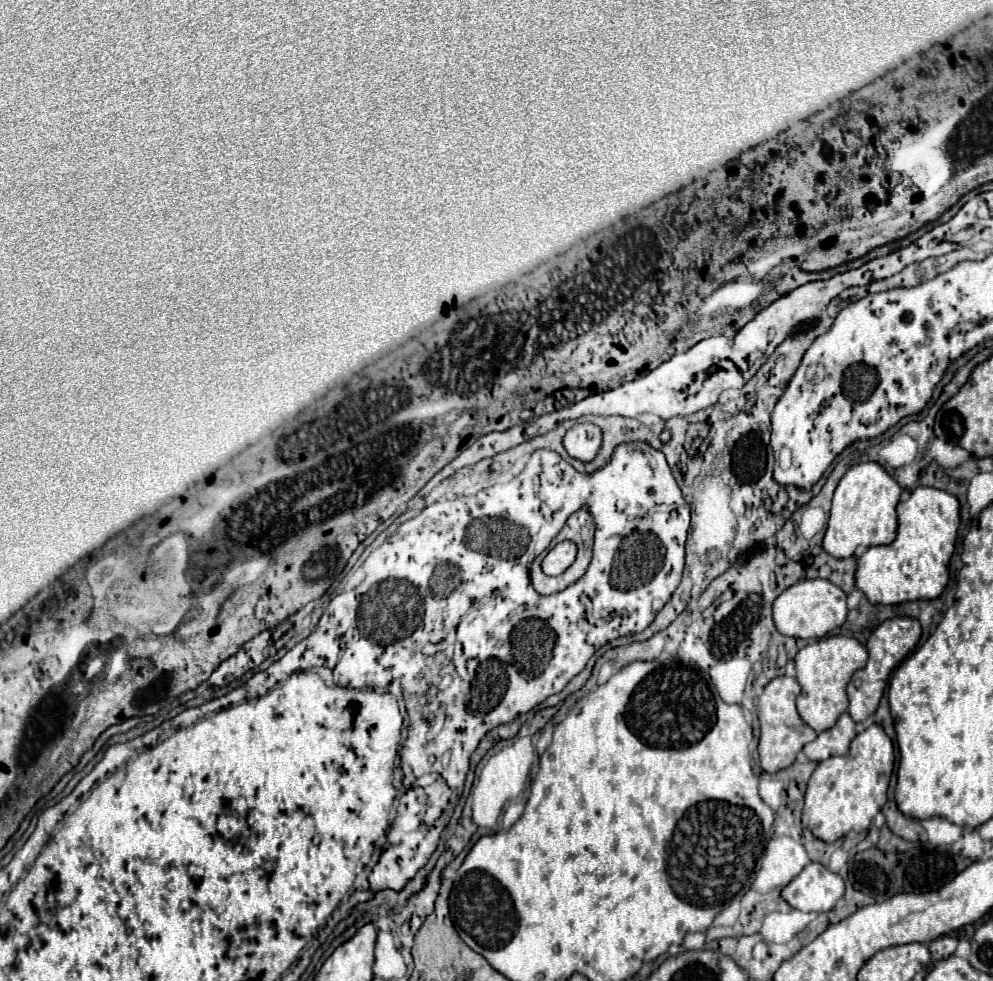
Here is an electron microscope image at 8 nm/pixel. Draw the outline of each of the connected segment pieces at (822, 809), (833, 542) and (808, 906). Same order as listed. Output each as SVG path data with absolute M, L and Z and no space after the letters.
M871 725L859 733L853 739L847 755L821 761L811 775L805 791L803 825L823 843L837 841L849 831L861 833L869 829L873 817L885 805L893 761L893 743L879 725Z
M867 461L853 465L835 489L823 549L835 559L847 559L855 555L857 547L891 545L897 537L895 507L899 503L901 491L903 489L897 485L897 481L879 463Z
M819 863L807 865L785 889L783 899L805 913L825 913L843 897L843 879Z

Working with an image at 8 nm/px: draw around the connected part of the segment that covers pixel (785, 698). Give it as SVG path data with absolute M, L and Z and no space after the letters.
M775 677L763 691L763 695L757 699L757 717L761 723L761 737L759 737L759 759L761 767L767 773L777 773L785 767L789 767L797 753L817 737L817 733L799 717L795 709L795 699L799 695L801 687L795 677Z

